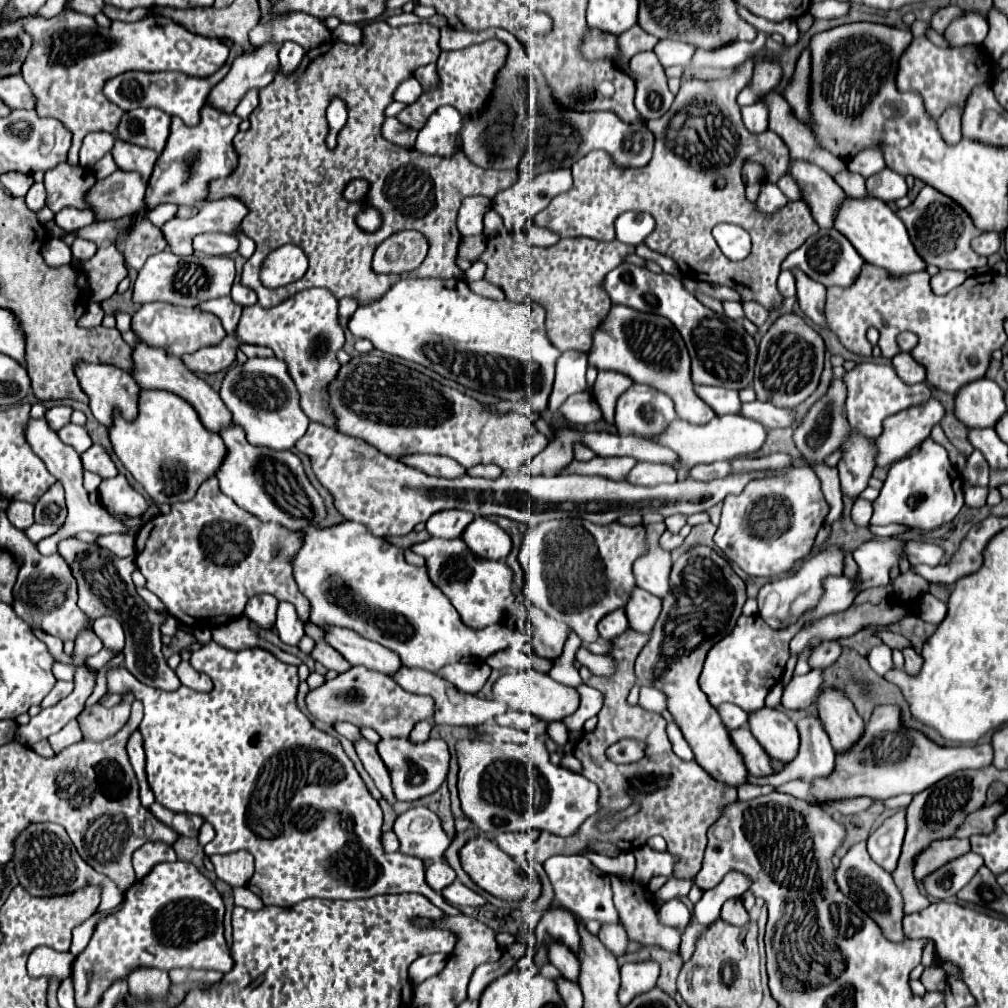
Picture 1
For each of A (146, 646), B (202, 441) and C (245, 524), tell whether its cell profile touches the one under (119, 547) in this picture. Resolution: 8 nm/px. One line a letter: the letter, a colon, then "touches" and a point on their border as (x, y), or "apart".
A: touches (111, 552)
B: apart
C: touches (136, 546)

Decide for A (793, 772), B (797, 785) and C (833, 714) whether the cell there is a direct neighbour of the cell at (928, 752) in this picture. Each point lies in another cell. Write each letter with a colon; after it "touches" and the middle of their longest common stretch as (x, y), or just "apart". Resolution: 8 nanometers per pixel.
A: touches (830, 773)
B: touches (811, 793)
C: touches (856, 743)

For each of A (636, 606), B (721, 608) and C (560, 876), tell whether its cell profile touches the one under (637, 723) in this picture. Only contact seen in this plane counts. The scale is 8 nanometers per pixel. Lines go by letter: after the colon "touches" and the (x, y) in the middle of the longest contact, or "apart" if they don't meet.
A: touches (639, 632)
B: touches (712, 776)
C: touches (560, 854)

